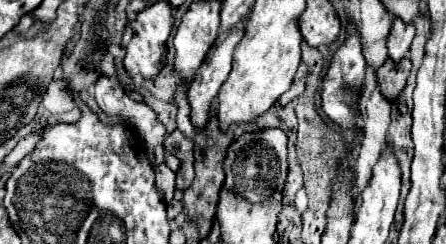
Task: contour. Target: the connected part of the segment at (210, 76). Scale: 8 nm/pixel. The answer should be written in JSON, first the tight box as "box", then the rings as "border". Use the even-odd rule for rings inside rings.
{"box":[187,22,243,128],"border":[[[243,22],[235,26],[235,34],[227,34],[223,42],[215,42],[205,56],[203,64],[195,72],[187,98],[191,106],[191,124],[195,128],[205,128],[209,114],[211,114],[211,104],[215,94],[219,92],[219,86],[227,80],[227,74],[231,70],[231,58],[233,50],[239,44],[239,38],[243,38]]]}

